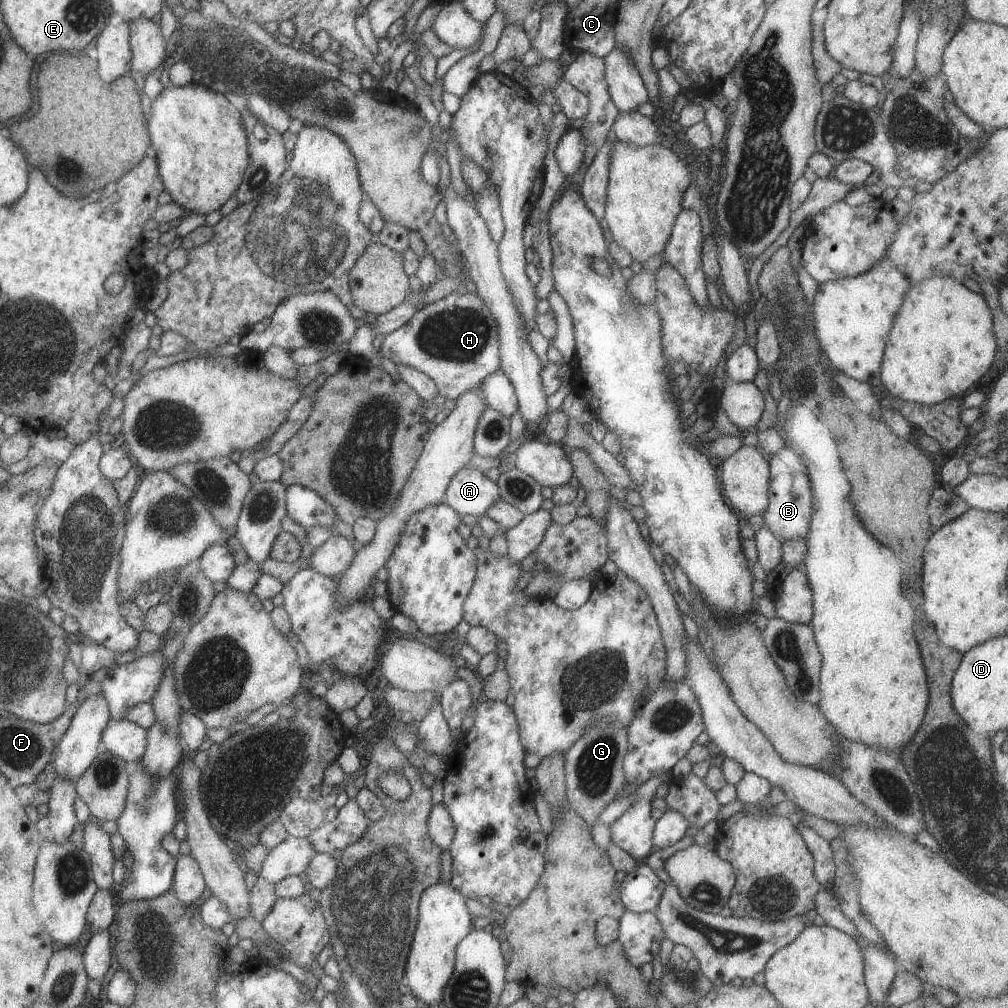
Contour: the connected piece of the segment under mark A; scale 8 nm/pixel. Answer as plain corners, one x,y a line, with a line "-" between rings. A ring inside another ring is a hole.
468,465
451,476
445,494
445,502
461,516
481,517
500,498
497,485
479,469

